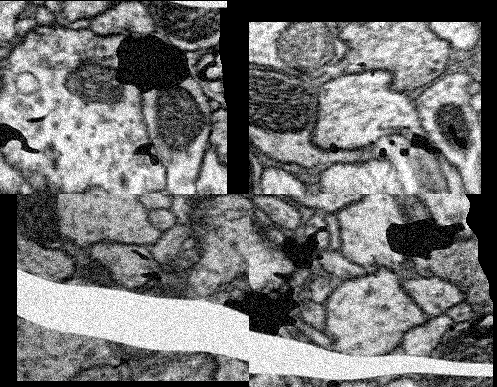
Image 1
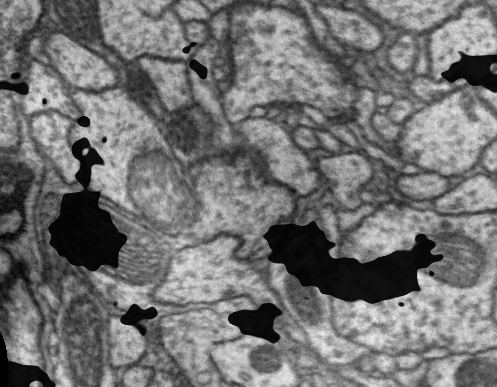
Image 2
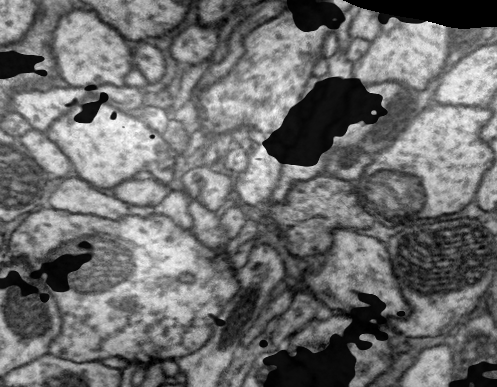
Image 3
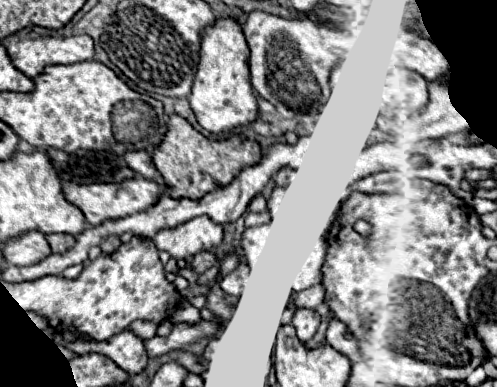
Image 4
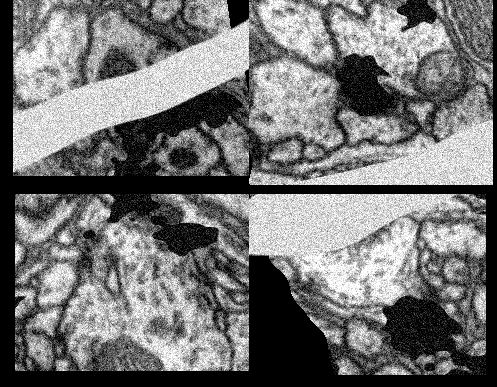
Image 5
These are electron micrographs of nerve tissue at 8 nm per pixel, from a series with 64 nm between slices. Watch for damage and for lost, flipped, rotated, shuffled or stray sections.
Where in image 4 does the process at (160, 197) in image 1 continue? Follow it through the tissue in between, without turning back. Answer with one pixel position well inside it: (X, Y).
(25, 249)

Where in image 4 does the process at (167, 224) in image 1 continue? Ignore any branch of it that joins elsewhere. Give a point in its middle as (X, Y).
(60, 242)

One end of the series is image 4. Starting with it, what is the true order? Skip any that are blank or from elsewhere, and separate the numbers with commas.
4, 5, 3, 2, 1

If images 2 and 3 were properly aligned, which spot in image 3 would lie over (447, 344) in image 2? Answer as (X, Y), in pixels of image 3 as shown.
(102, 352)

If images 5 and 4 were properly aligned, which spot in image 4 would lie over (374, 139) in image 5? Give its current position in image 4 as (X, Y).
(110, 213)

